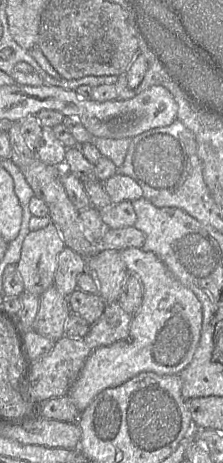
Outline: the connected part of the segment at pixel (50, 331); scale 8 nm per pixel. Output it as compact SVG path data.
M52 286L39 296L39 309L33 329L57 341L65 335L65 324L71 313L67 297Z

